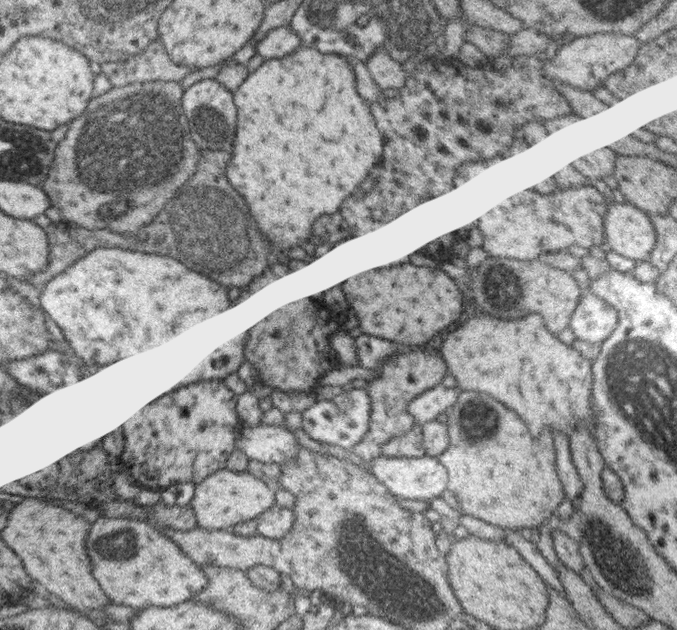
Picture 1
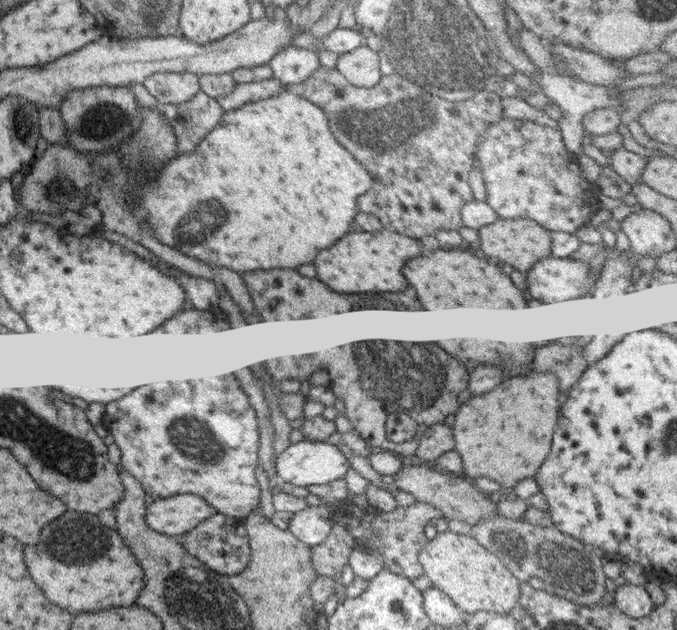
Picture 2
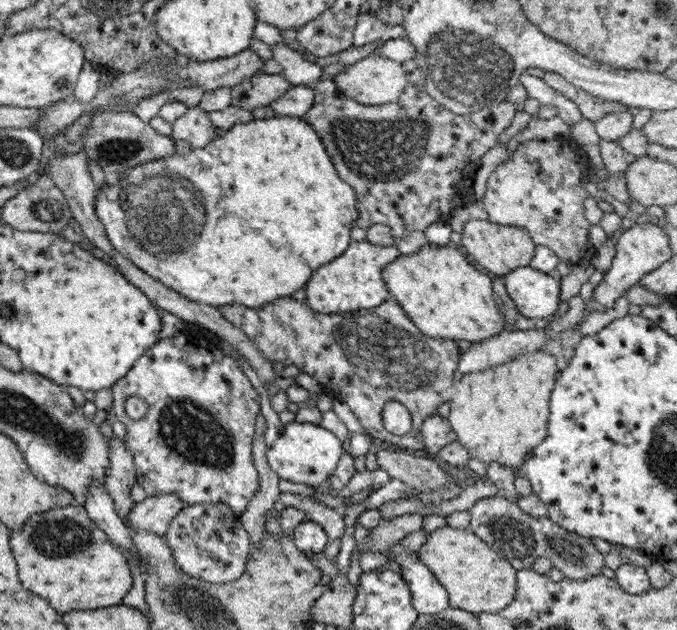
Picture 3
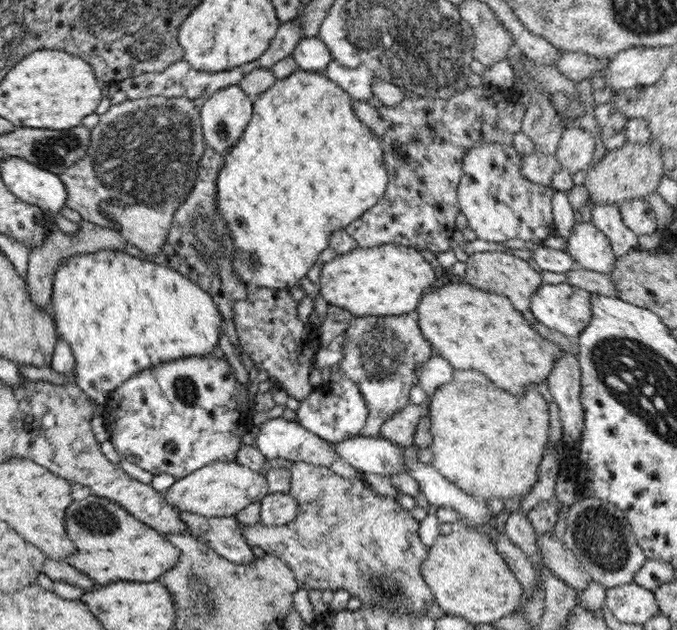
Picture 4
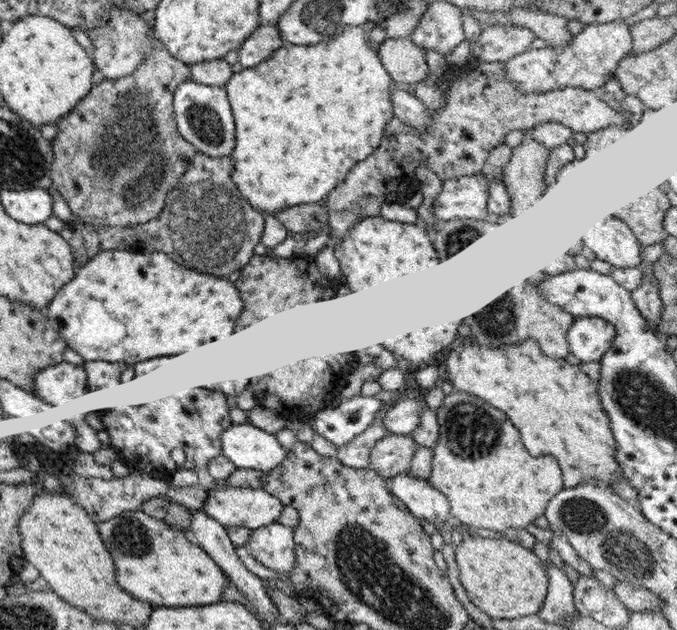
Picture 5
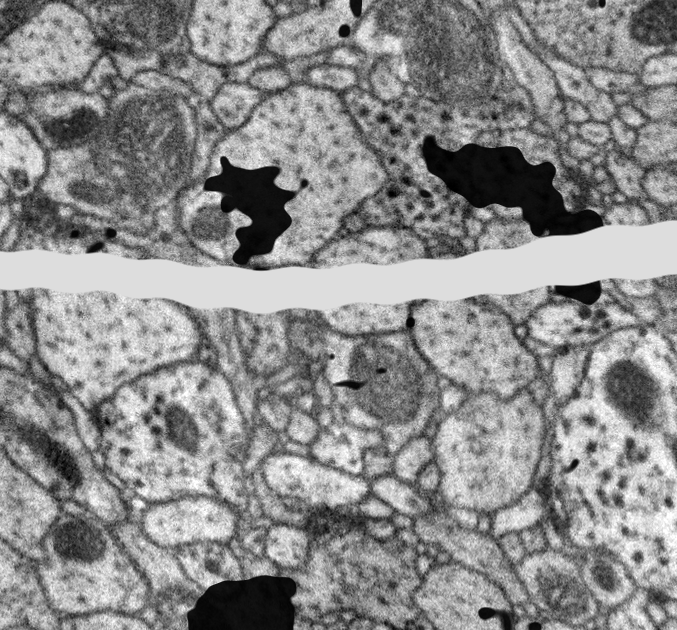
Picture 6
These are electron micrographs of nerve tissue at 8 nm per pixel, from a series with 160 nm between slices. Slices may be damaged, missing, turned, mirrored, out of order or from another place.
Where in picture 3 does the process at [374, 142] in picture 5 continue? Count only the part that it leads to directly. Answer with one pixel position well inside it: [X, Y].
[245, 221]

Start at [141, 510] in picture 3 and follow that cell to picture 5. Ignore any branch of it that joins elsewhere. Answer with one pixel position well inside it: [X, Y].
[229, 506]

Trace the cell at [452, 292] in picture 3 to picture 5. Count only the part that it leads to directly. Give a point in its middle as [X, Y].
[556, 406]

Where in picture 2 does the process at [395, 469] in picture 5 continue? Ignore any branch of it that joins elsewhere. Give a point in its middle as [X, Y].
[436, 440]

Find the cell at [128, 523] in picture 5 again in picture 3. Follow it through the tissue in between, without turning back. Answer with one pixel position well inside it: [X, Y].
[60, 555]

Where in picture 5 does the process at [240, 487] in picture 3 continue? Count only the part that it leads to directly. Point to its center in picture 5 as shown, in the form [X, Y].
[188, 418]

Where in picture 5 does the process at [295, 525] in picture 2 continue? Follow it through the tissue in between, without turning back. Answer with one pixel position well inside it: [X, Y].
[273, 545]

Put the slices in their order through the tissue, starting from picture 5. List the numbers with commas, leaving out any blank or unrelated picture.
5, 1, 4, 6, 2, 3

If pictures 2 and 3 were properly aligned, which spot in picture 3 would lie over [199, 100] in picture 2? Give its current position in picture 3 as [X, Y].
[200, 121]

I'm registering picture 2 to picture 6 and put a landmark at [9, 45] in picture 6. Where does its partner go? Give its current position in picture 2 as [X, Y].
[10, 34]

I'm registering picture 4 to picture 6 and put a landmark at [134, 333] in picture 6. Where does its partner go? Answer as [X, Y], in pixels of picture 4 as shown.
[142, 317]

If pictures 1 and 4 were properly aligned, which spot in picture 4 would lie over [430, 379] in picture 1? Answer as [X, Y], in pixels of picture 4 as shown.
[414, 350]

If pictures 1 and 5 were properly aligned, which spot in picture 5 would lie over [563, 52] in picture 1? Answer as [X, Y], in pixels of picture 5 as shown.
[567, 44]

